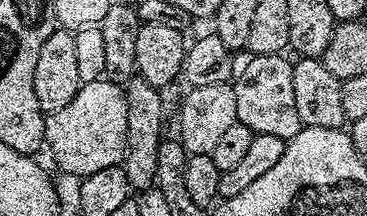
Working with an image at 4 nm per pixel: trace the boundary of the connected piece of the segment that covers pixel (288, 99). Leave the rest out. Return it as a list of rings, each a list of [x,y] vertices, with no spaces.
[[[284,53],[280,54],[254,54],[248,60],[245,67],[236,71],[231,85],[235,92],[235,112],[237,121],[247,128],[251,128],[254,134],[263,136],[279,136],[283,139],[294,138],[301,131],[299,111],[295,105],[295,80],[293,79],[293,62],[285,59]]]

